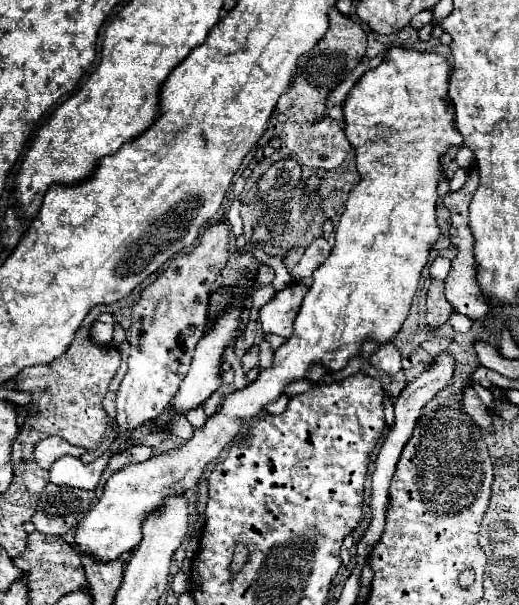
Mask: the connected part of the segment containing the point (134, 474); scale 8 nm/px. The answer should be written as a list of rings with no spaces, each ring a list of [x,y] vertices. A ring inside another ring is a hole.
[[[395,47],[387,51],[387,61],[381,61],[379,67],[367,71],[357,81],[357,85],[347,95],[347,101],[343,103],[343,115],[345,135],[357,155],[355,161],[361,183],[349,193],[345,211],[341,213],[335,231],[335,247],[331,255],[313,273],[313,285],[305,295],[301,311],[294,321],[293,335],[275,351],[273,367],[261,369],[257,381],[249,383],[241,391],[227,395],[219,413],[211,415],[205,427],[197,429],[181,449],[167,451],[165,455],[151,457],[143,463],[127,465],[107,479],[101,499],[75,527],[75,547],[79,549],[79,553],[87,553],[97,561],[107,563],[117,559],[121,553],[137,547],[141,541],[141,525],[145,517],[153,509],[157,509],[167,495],[195,487],[205,467],[215,461],[229,443],[235,441],[237,431],[241,431],[241,423],[251,421],[267,403],[273,403],[283,393],[287,383],[303,379],[311,363],[321,361],[327,369],[341,371],[351,357],[359,355],[363,341],[375,339],[379,345],[383,345],[399,333],[417,291],[421,271],[429,261],[431,247],[441,235],[435,219],[439,197],[437,185],[443,181],[443,173],[439,169],[441,157],[447,153],[449,147],[463,145],[463,137],[455,129],[455,113],[447,93],[449,73],[449,63],[439,53],[421,53]]]

